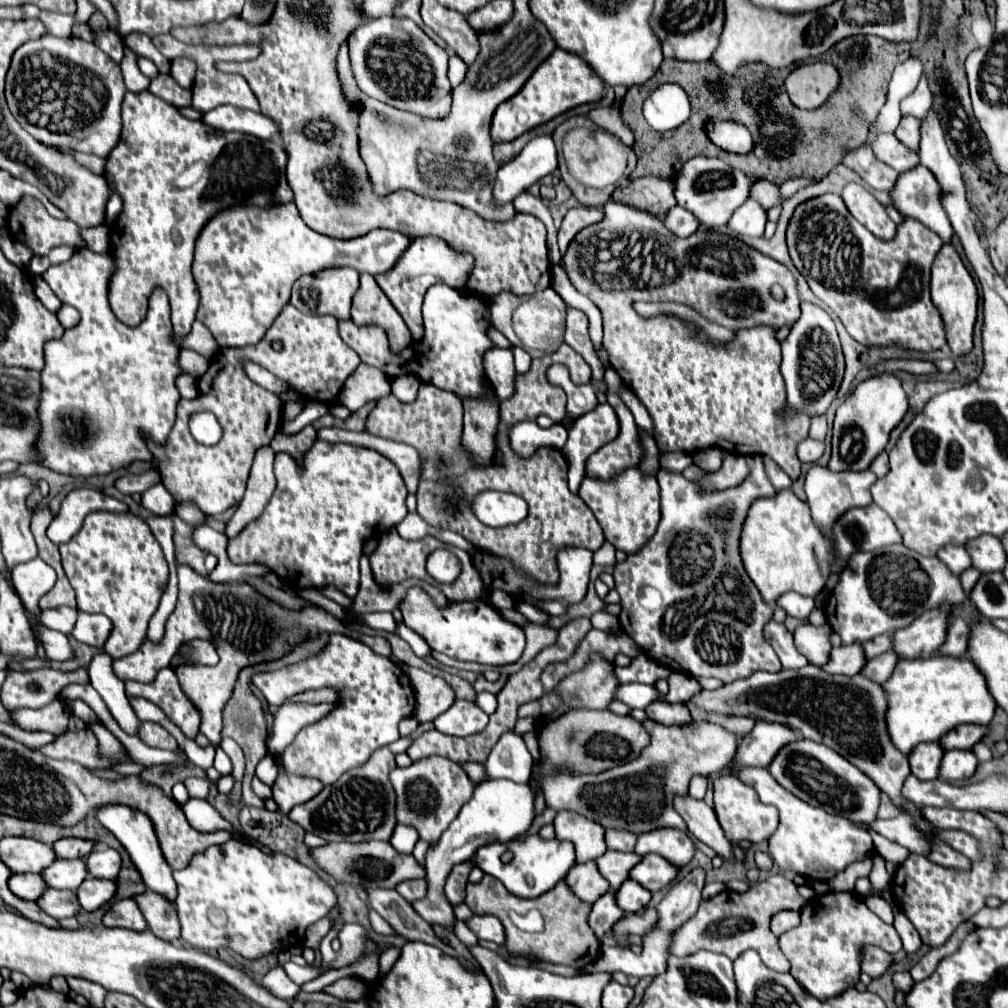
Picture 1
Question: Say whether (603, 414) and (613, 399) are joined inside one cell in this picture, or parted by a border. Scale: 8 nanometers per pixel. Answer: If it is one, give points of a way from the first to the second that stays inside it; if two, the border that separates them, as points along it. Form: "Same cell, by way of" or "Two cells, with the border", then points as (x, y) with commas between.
Two cells, with the border (587, 474), (585, 470), (587, 460), (600, 447), (616, 439), (619, 433), (619, 419), (614, 408), (607, 404)

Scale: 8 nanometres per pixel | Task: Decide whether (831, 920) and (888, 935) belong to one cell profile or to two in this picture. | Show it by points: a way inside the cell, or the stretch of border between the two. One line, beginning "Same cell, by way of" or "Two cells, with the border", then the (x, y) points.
Same cell, by way of (863, 919)

